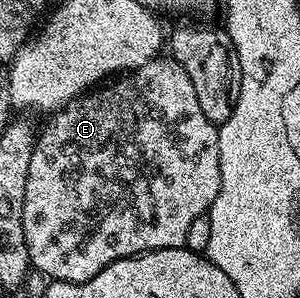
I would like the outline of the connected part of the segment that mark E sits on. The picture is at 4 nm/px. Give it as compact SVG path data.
M158 56L113 81L98 85L81 97L71 99L60 110L52 111L48 115L49 123L40 127L37 143L31 152L31 168L27 168L27 196L23 196L23 236L27 236L27 252L32 269L46 274L46 279L54 282L86 282L99 276L103 268L120 258L145 254L148 250L182 249L191 223L196 218L208 215L215 196L219 196L221 169L218 127L207 120L207 116L203 116L203 108L199 108L199 100L195 96L195 84L191 84L191 79L180 64L172 56Z

